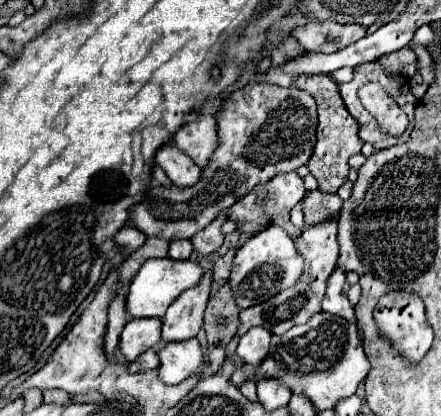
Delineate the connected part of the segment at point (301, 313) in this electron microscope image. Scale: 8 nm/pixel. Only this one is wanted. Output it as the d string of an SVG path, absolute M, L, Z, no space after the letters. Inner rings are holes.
M328 219L316 225L310 225L302 231L302 235L296 239L296 247L298 251L304 255L304 273L300 277L300 281L296 283L296 287L286 289L278 295L274 295L272 299L264 301L262 305L254 305L248 309L240 311L240 327L238 327L238 335L244 335L248 329L252 329L254 325L260 325L264 329L268 329L274 335L282 335L288 329L302 325L306 321L310 321L316 313L320 313L320 303L326 291L326 279L332 273L332 269L336 267L338 261L338 221L336 219Z

